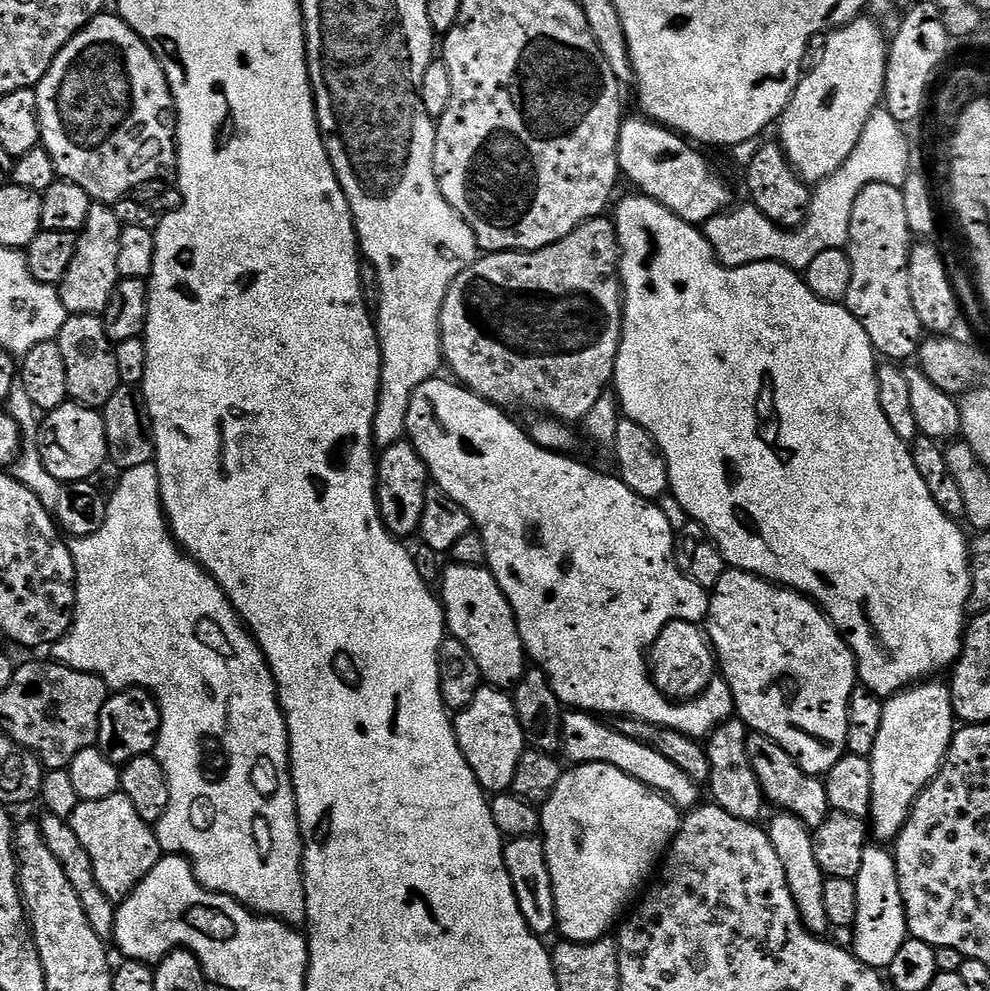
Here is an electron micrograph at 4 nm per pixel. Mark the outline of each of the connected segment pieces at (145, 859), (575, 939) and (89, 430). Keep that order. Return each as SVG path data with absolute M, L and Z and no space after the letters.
M121 791L110 794L110 798L82 800L74 810L70 823L74 834L78 834L78 842L82 842L82 846L86 846L86 854L90 854L90 862L94 866L94 878L98 878L98 886L102 886L104 893L113 902L125 900L144 881L146 874L150 874L150 870L154 870L154 866L162 855L153 825L138 818L138 810L134 810L130 798L126 798Z
M581 764L569 769L561 775L558 786L554 786L554 794L550 794L542 806L540 832L550 882L554 886L559 935L564 935L561 937L565 941L574 944L588 944L591 940L605 939L611 933L608 931L612 923L629 911L645 885L653 879L658 865L672 845L672 839L680 831L682 812L653 788L630 778L630 774L622 774L622 770L609 764Z
M75 402L58 406L43 417L38 428L38 447L42 462L46 470L50 470L53 481L66 484L92 480L95 472L110 460L103 415L95 408Z

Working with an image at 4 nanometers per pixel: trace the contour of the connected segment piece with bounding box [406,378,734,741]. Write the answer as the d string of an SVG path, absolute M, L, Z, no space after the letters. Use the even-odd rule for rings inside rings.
M433 378L422 382L422 386L418 386L418 390L414 390L414 394L410 398L410 414L406 418L407 439L416 447L418 454L426 462L429 477L434 481L435 487L450 494L450 498L454 498L454 502L458 502L458 506L462 506L462 510L466 510L470 514L475 531L480 533L482 542L486 542L486 558L488 559L486 567L498 582L502 594L506 594L516 615L516 625L524 643L527 659L535 667L544 671L554 694L558 694L561 705L572 710L599 714L601 717L612 716L611 718L641 720L644 724L657 724L663 728L678 730L682 734L693 736L699 741L711 736L713 730L729 719L734 712L728 683L723 678L714 678L700 696L696 696L693 700L677 702L668 699L656 688L649 671L649 661L646 659L649 648L652 647L660 631L668 623L684 620L686 623L703 625L708 618L710 599L709 589L698 586L698 582L690 582L690 578L686 578L676 568L674 527L672 528L671 522L668 521L667 514L659 508L661 505L651 500L643 500L638 494L634 494L634 490L630 490L630 486L621 482L619 475L607 476L604 472L595 472L594 469L587 468L586 465L579 464L576 460L571 460L571 455L543 448L532 439L525 429L523 432L508 417L511 415L505 409L499 408L497 404L491 404L489 400L484 400L459 382L440 379Z

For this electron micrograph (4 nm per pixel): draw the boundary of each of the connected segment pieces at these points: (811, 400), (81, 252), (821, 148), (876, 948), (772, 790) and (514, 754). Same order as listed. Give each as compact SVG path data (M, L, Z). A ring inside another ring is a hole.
M632 194L628 196L620 205L617 203L616 216L614 223L616 226L616 237L620 243L620 284L624 288L624 325L620 335L620 349L616 355L616 375L614 377L614 391L623 415L629 420L638 422L654 438L654 442L659 446L660 453L664 456L664 461L668 467L668 486L671 499L676 499L680 503L682 511L688 515L687 519L693 524L699 524L708 534L709 540L716 545L716 549L722 554L725 565L728 568L740 568L743 572L749 572L755 576L760 576L763 580L771 580L773 584L779 584L786 588L792 588L796 592L801 592L803 596L813 600L822 611L828 615L829 620L835 628L840 631L840 635L845 637L850 646L850 650L856 659L856 674L859 683L870 689L874 695L887 698L894 696L898 692L910 688L914 684L927 681L935 672L947 673L960 658L960 652L964 648L964 634L966 631L966 619L964 620L964 608L969 607L972 599L972 561L970 559L970 540L964 537L965 529L959 528L957 521L953 517L947 516L930 498L930 490L926 482L922 482L922 474L914 466L912 449L909 441L898 438L894 434L890 421L886 414L882 414L882 402L878 402L878 378L876 370L878 367L878 353L873 348L870 338L866 338L866 330L858 326L858 322L848 312L844 304L831 304L822 298L818 298L812 291L804 285L803 275L799 271L787 268L785 264L776 264L774 262L758 262L757 264L747 264L741 268L726 268L717 260L716 255L712 253L710 242L706 242L703 231L695 224L688 224L682 218L678 218L666 206L654 202L648 196L643 194Z
M93 203L86 218L86 226L78 233L74 262L66 270L66 278L58 285L62 306L74 316L94 316L102 314L114 294L114 286L120 281L118 270L118 242L122 238L124 225L118 222L115 207Z
M857 18L827 33L828 41L824 44L820 61L801 75L800 84L778 121L778 143L788 161L792 163L792 169L809 186L815 186L828 176L833 176L842 166L842 162L846 162L846 158L854 154L854 146L858 146L858 138L862 138L862 130L866 130L870 114L874 114L874 110L881 107L884 99L889 41L886 36L884 40L883 30L874 21L864 19Z
M870 844L863 852L862 869L856 879L858 893L858 915L853 924L853 955L863 964L877 970L887 968L908 939L908 923L905 906L898 886L897 866L893 853L884 846Z
M752 732L746 742L746 758L754 769L754 778L758 780L758 786L764 791L765 801L771 807L773 804L776 810L790 813L810 830L815 830L822 826L822 822L826 822L830 809L823 779L803 772L794 762L794 758L790 758L790 754L786 754L786 750L778 746L778 742Z
M481 686L474 694L474 702L455 713L454 727L458 746L480 787L488 794L507 793L514 782L514 770L518 770L518 762L526 751L524 731L511 695L498 688Z

